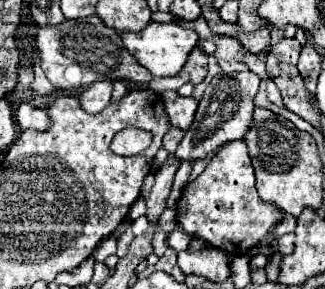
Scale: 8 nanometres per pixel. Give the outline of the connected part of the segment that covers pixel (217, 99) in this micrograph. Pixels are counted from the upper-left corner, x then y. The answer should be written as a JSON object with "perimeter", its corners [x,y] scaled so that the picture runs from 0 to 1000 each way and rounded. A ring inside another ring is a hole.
{"perimeter":[[[766,242],[723,249],[711,263],[662,263],[637,298],[637,311],[612,353],[600,415],[594,415],[588,443],[569,457],[557,498],[545,505],[538,540],[551,554],[600,561],[600,554],[637,547],[655,519],[680,512],[698,491],[742,484],[778,422],[778,381],[785,381],[778,346],[797,311],[797,284],[803,284],[803,270]]]}

